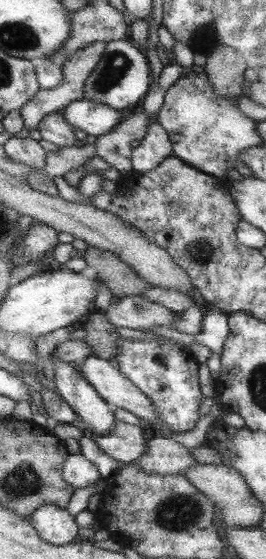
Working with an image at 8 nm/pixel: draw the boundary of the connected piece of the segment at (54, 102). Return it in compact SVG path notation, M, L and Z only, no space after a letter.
M92 42L85 49L63 63L64 82L50 89L42 89L37 98L21 109L25 131L35 130L49 115L62 111L74 101L85 99L85 79L104 53L105 42Z

